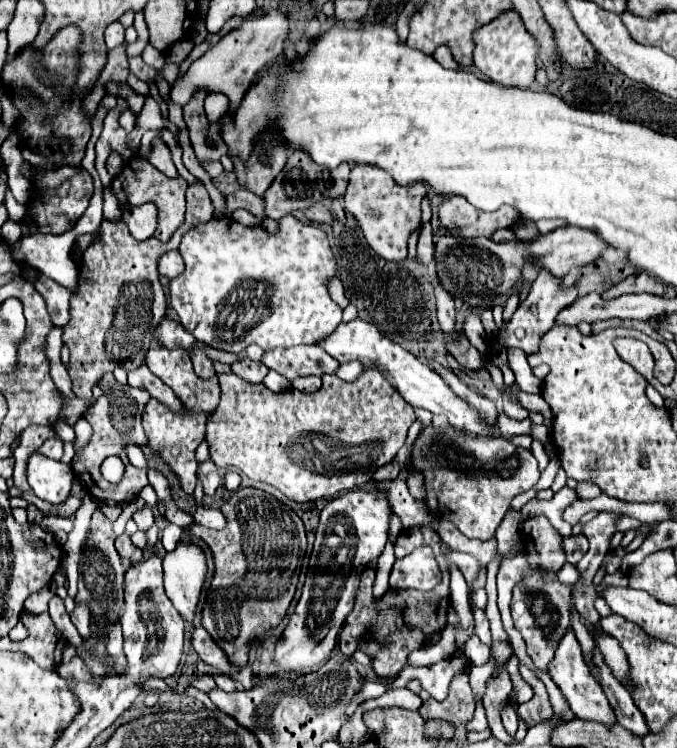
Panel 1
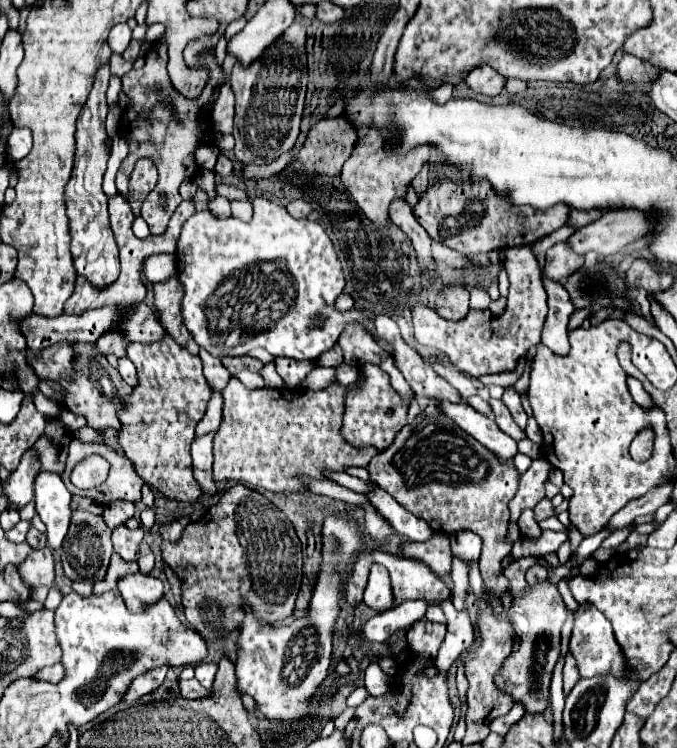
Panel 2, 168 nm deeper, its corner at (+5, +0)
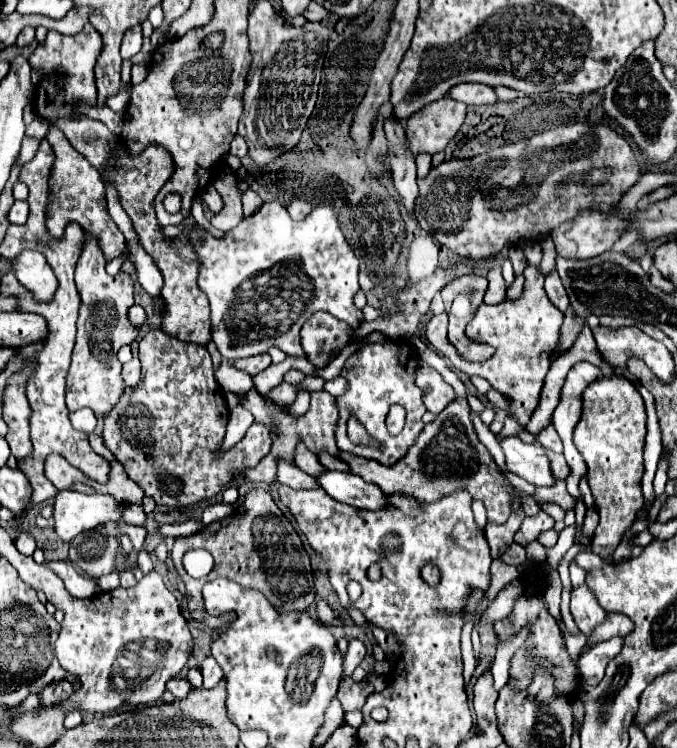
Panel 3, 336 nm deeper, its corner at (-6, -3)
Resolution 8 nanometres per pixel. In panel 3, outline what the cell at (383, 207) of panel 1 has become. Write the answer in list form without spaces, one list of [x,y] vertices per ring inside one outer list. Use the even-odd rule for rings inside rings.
[[[445,96],[421,108],[405,120],[405,144],[413,156],[421,152],[441,152],[459,132],[467,106]]]

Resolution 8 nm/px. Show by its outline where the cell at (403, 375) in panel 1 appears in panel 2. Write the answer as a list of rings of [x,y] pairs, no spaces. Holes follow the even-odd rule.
[[[440,403],[444,415],[448,415],[460,429],[478,439],[490,453],[496,453],[500,461],[512,461],[518,453],[518,445],[512,437],[502,433],[492,417],[480,415],[468,403]]]

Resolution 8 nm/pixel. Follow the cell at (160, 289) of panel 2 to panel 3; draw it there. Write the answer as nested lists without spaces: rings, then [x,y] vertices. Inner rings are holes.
[[[151,146],[145,148],[135,158],[131,158],[129,152],[123,148],[123,152],[119,152],[119,168],[111,168],[107,176],[115,180],[121,204],[129,214],[129,218],[133,220],[133,228],[139,236],[139,244],[145,248],[145,252],[155,260],[155,264],[163,272],[165,286],[161,290],[161,300],[163,300],[161,328],[165,332],[171,332],[175,338],[183,342],[207,346],[207,342],[211,340],[209,308],[207,308],[207,298],[199,292],[197,286],[197,256],[189,244],[189,234],[177,238],[165,238],[161,234],[161,226],[157,224],[153,210],[153,200],[161,190],[161,186],[171,178],[171,172],[173,172],[171,154],[165,148]]]

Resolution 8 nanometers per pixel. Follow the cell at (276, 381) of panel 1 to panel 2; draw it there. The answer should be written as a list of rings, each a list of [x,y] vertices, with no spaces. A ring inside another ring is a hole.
[[[244,369],[244,371],[240,371],[240,373],[236,373],[234,375],[244,387],[248,387],[248,389],[260,389],[260,387],[264,387],[264,381],[262,381],[262,377],[258,375],[258,373],[252,373],[252,371],[248,371],[248,369]]]

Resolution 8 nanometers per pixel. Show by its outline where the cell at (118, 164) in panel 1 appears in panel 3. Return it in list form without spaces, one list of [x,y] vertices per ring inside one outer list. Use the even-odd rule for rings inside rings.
[[[127,84],[127,88],[123,90],[123,92],[119,92],[119,94],[115,94],[115,96],[111,96],[111,98],[107,98],[107,106],[113,110],[113,112],[119,112],[119,114],[123,114],[125,110],[127,110],[127,106],[129,106],[129,100],[131,100],[131,84]]]

